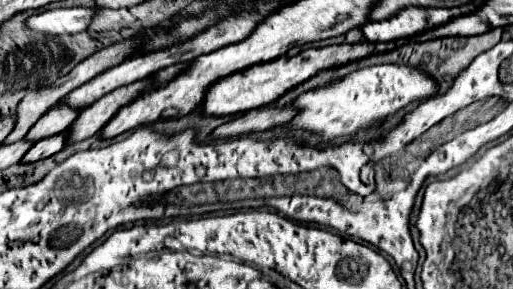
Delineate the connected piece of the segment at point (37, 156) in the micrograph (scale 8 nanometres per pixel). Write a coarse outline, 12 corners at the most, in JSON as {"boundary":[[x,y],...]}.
{"boundary":[[67,132],[33,144],[23,162],[57,154],[69,140]]}

